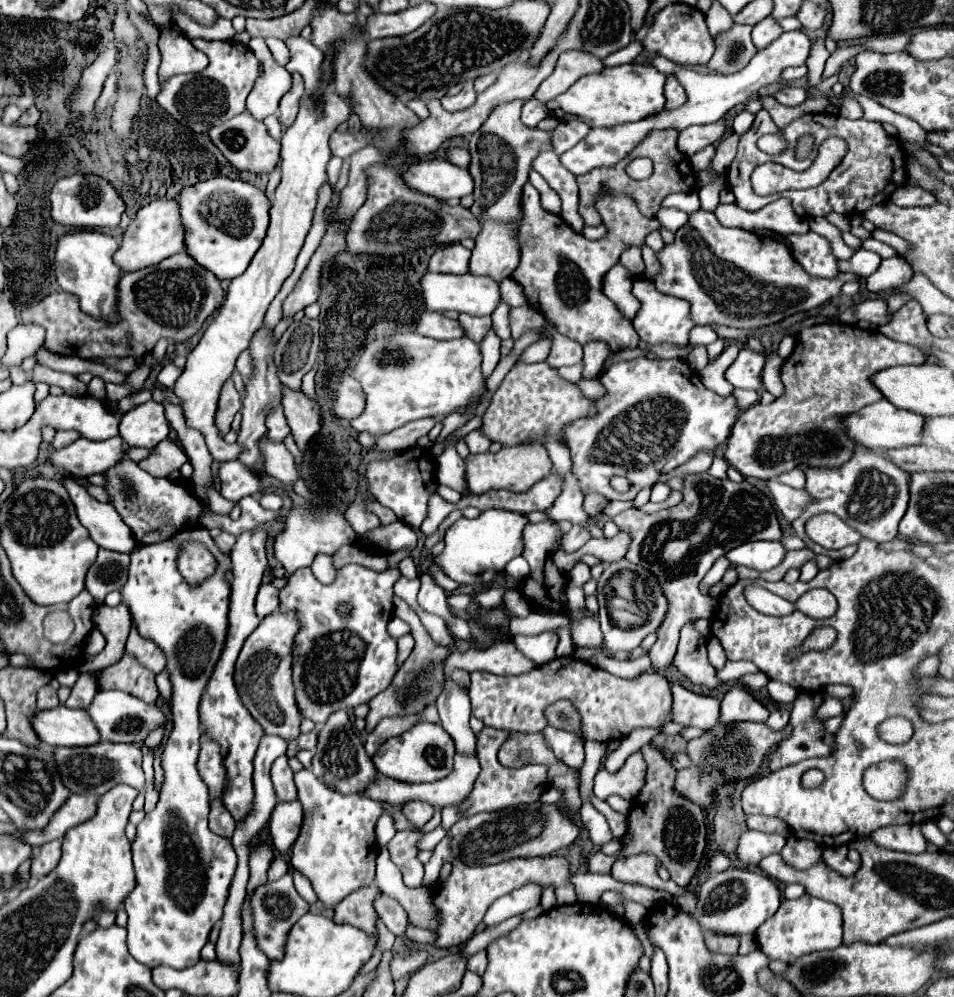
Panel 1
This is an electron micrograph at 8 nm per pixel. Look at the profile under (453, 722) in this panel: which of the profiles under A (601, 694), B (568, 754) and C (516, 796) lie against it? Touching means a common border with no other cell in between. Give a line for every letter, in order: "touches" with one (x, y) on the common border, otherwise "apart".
A: touches (469, 702)
B: apart
C: touches (476, 744)

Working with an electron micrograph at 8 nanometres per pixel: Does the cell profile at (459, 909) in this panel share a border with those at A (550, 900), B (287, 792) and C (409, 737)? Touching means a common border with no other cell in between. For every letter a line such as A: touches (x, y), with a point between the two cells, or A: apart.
A: touches (555, 893)
B: apart
C: apart

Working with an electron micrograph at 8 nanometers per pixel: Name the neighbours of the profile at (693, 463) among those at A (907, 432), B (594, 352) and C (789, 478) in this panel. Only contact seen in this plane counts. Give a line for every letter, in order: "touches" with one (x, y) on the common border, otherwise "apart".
A: apart
B: apart
C: apart

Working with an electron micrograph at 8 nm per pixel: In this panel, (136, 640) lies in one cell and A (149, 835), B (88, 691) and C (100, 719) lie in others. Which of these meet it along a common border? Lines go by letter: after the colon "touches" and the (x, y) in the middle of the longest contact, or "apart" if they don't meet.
A: touches (155, 644)
B: apart
C: apart

